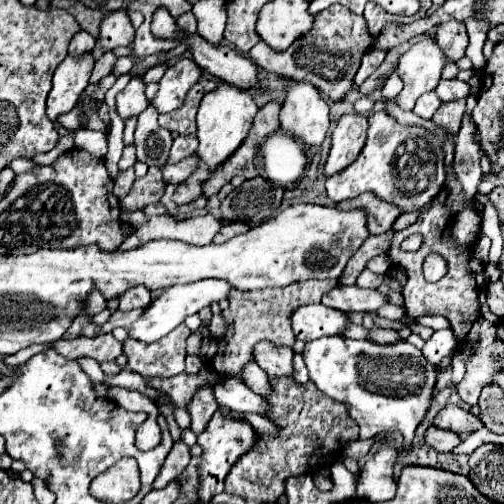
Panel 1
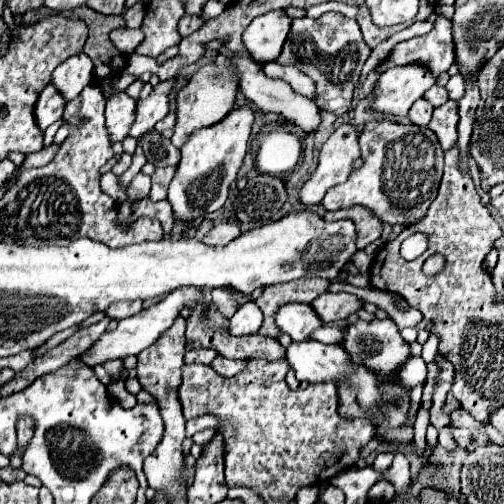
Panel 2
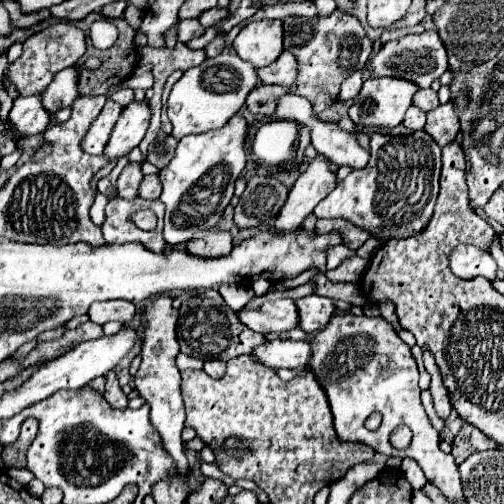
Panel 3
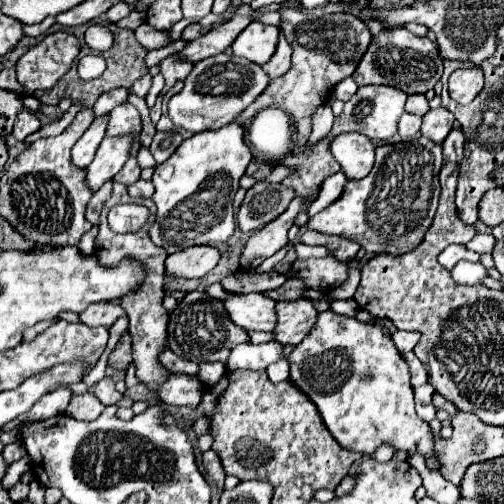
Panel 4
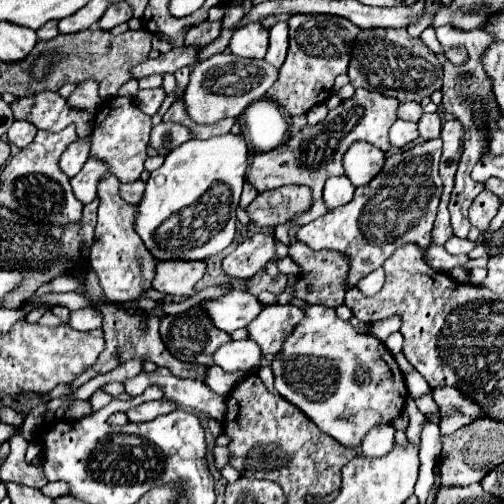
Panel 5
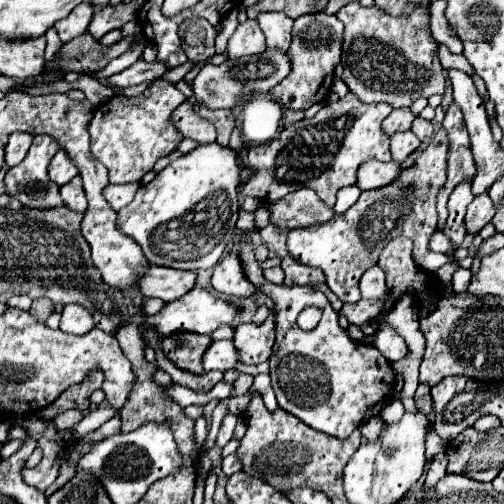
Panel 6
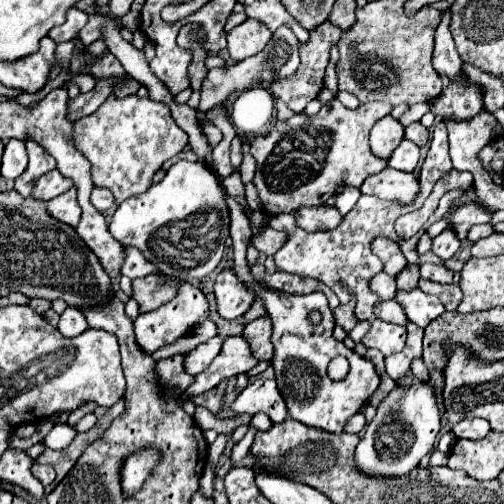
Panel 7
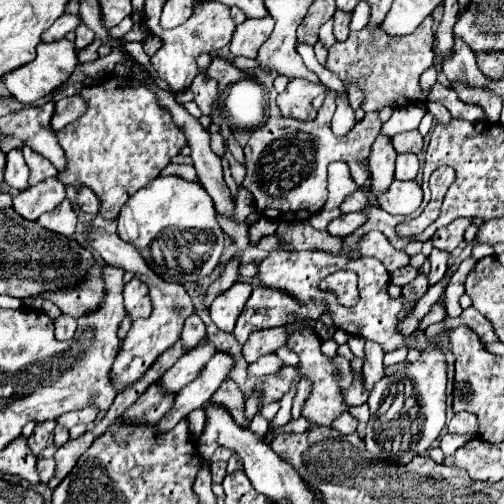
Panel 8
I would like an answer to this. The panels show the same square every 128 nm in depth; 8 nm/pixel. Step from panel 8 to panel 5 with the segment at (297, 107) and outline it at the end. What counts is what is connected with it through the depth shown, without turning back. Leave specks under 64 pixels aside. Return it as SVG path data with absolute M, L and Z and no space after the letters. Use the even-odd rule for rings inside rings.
M294 14L290 16L288 26L290 26L290 50L286 62L280 68L278 80L272 86L272 92L268 92L268 96L264 98L280 104L280 108L284 108L284 112L288 112L290 116L298 116L306 114L314 104L318 102L322 104L330 98L334 78L338 74L348 72L350 46L356 42L360 28L350 20L328 14ZM306 52L318 52L318 56Z

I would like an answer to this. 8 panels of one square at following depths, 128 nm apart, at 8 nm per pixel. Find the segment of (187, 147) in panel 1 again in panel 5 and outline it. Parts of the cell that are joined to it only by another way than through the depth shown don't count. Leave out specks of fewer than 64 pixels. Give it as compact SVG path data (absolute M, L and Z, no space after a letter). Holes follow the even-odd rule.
M230 52L214 54L194 64L190 72L190 84L184 92L186 114L196 124L216 124L222 118L238 118L252 102L264 98L264 94L276 82L276 78L278 78L276 68L272 68L266 60L238 58L232 56Z

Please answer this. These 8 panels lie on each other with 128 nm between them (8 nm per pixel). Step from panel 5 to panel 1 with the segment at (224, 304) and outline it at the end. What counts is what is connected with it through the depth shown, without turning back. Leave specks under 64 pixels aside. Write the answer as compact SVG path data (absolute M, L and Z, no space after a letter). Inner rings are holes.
M310 304L292 314L294 334L304 342L312 342L322 336L344 336L350 324L352 320L348 314L340 314L324 304Z

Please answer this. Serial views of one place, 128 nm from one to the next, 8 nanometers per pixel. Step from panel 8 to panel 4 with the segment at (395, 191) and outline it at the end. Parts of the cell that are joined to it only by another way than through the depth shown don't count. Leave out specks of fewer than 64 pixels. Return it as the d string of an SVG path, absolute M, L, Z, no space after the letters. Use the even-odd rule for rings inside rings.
M346 132L344 136L336 136L328 148L348 178L358 180L372 170L376 146L366 136Z

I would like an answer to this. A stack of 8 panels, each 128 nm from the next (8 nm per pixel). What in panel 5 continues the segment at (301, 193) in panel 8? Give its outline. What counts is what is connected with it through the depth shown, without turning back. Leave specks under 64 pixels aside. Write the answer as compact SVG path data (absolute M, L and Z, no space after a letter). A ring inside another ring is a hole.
M356 88L354 96L344 100L338 108L330 110L328 118L324 122L320 122L316 126L302 128L296 136L292 136L290 140L286 140L284 144L280 144L278 148L270 150L270 152L256 154L252 164L250 164L250 170L246 174L246 180L250 184L254 184L258 188L258 192L280 188L280 186L286 186L286 184L310 186L312 188L314 218L318 218L324 212L328 212L328 208L324 206L324 200L322 200L324 182L330 176L342 176L344 174L342 154L348 150L348 146L352 142L366 140L380 150L390 148L388 130L394 124L394 120L398 118L396 116L398 104L400 102L396 102L388 96L380 96L380 92L368 92L366 88Z

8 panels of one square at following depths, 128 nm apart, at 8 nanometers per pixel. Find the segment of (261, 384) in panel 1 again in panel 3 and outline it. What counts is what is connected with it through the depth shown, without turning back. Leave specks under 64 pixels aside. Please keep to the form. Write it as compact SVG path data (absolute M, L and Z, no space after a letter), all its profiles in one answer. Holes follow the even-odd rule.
M210 360L210 362L204 364L204 372L206 372L208 376L212 376L212 378L220 378L220 376L224 376L224 372L226 372L226 362Z

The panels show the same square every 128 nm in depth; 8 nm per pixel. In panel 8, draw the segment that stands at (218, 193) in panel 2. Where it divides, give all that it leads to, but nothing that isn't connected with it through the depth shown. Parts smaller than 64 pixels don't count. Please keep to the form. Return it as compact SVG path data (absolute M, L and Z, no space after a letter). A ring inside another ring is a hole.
M158 176L148 186L130 196L120 210L116 232L124 242L136 246L148 266L166 282L186 284L206 278L218 266L224 248L224 232L218 224L212 198L208 196L208 192L204 192L204 186L200 182L188 182L180 176Z

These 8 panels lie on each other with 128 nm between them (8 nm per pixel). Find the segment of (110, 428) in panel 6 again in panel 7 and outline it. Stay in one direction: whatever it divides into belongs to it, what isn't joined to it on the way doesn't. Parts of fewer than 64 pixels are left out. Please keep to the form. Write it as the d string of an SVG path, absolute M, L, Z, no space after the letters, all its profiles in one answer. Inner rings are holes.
M120 400L118 404L114 404L110 410L106 410L106 414L102 418L98 418L98 422L88 430L88 432L82 432L74 438L74 442L66 448L66 450L51 450L45 448L44 452L34 460L37 461L49 461L53 462L52 465L56 468L56 480L50 484L52 488L56 488L60 484L60 480L72 470L72 466L76 464L78 456L86 450L88 444L96 442L104 430L108 430L108 424L112 424L114 418L118 418L120 414L124 412L124 400Z

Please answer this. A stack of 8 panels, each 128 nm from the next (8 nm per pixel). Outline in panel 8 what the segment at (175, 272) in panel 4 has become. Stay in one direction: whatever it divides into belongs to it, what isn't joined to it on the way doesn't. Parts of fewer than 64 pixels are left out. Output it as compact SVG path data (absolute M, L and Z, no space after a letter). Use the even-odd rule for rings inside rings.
M132 278L124 286L124 306L126 306L126 312L132 316L132 320L150 316L152 304L150 304L150 296L148 296L148 286L144 282L140 282L138 278Z

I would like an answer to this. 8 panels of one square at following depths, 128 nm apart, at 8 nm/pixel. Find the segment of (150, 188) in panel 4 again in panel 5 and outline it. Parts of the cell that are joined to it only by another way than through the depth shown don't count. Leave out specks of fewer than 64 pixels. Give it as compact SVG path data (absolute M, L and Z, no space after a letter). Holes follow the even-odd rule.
M136 180L136 182L130 182L130 184L122 184L120 186L120 196L130 204L138 204L142 200L144 188L146 188L146 182L142 182L142 180Z

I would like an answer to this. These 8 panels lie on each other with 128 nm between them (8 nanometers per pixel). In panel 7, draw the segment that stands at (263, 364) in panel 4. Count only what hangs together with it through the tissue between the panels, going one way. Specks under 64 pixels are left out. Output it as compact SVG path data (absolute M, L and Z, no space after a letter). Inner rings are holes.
M216 336L204 344L200 344L198 348L194 348L192 352L188 352L186 356L186 372L190 372L192 376L200 374L204 368L208 368L208 364L212 364L214 356L220 354L220 348L222 348L222 338Z

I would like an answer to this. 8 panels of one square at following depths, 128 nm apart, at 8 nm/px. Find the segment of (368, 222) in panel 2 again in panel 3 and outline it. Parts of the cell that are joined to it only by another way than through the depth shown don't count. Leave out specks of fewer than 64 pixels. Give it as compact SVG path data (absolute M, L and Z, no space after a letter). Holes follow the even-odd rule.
M332 218L332 220L318 220L316 232L330 232L330 230L340 230L344 234L344 244L352 250L358 250L368 238L368 230L356 228L356 224L348 224L348 220Z

